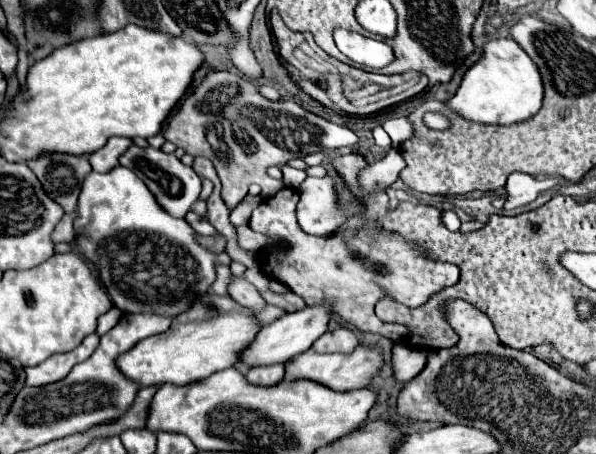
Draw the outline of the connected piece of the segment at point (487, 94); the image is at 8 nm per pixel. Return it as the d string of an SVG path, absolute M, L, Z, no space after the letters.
M513 37L491 39L483 49L483 57L465 73L455 97L447 101L449 109L469 121L487 125L511 125L533 117L543 101L543 83L535 61L525 55Z

